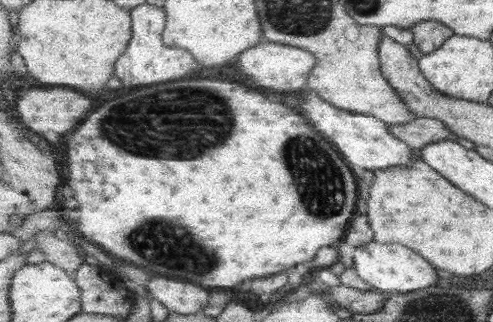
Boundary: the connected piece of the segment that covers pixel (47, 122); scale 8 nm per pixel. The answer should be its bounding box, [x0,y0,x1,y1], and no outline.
[19,86,93,133]

